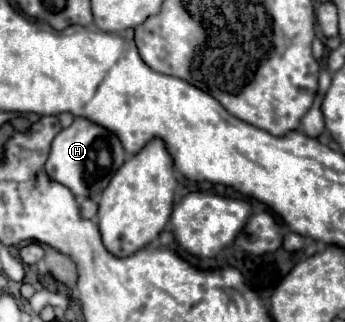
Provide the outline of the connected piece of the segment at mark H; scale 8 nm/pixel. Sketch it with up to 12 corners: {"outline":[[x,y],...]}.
{"outline":[[74,118],[46,172],[76,198],[100,200],[126,160],[118,136]]}

